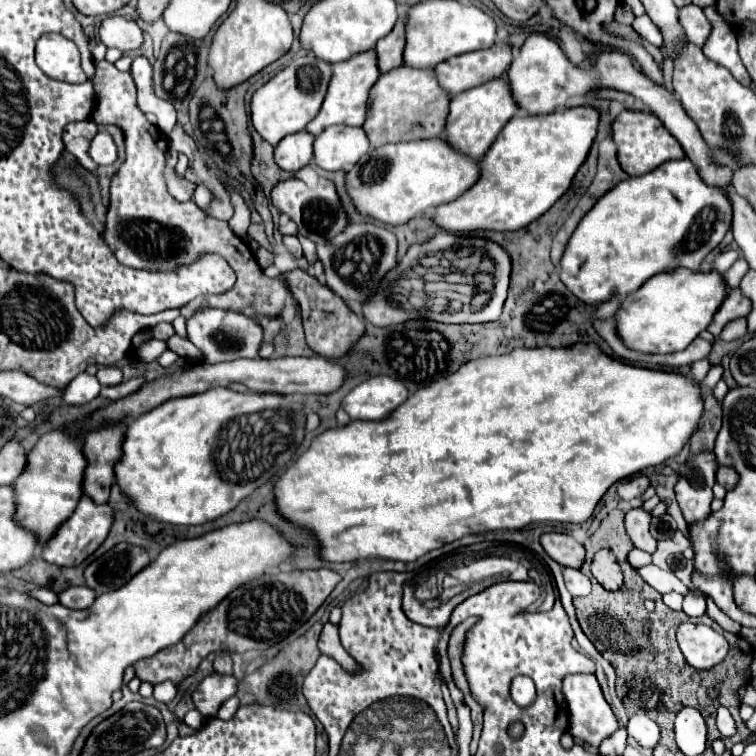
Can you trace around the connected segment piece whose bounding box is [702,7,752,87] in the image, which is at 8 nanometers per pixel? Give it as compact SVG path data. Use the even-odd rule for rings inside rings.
M706 7L704 9L706 17L710 19L712 23L712 33L704 45L704 55L720 65L724 65L742 85L750 85L752 79L746 71L746 67L742 65L740 61L740 55L738 55L738 43L736 43L736 37L734 33L730 31L730 27L720 19L720 15L716 15L716 9L714 7Z

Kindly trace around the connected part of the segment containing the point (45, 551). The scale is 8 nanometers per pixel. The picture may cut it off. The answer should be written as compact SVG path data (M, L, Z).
M82 495L76 511L56 529L56 533L42 545L42 559L60 565L60 567L76 567L86 557L90 557L108 537L114 521L114 511L108 505L96 505L88 495Z

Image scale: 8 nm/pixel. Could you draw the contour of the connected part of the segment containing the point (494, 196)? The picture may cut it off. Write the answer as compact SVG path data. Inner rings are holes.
M590 105L548 115L516 115L480 161L480 181L458 199L440 205L434 221L452 233L476 229L516 231L544 215L570 187L598 133L600 111Z

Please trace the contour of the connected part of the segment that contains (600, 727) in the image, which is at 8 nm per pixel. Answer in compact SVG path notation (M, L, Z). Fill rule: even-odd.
M568 675L568 679L564 679L562 691L564 691L568 707L570 707L570 733L574 737L580 737L588 745L600 747L600 743L606 737L610 737L614 731L618 731L618 719L614 717L610 705L606 703L602 689L594 675Z

